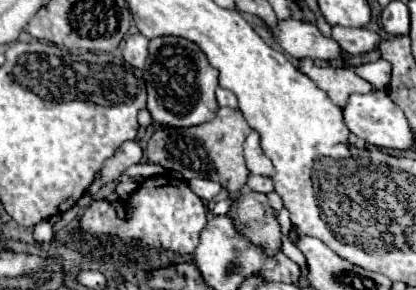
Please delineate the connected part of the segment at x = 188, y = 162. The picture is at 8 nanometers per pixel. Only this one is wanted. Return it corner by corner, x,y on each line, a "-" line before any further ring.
220,108
218,116
206,124
192,128
156,128
146,146
146,156
150,164
160,164
166,170
180,172
186,180
208,178
222,184
224,190
236,194
246,184
250,172
244,164
242,144
252,132
240,110

